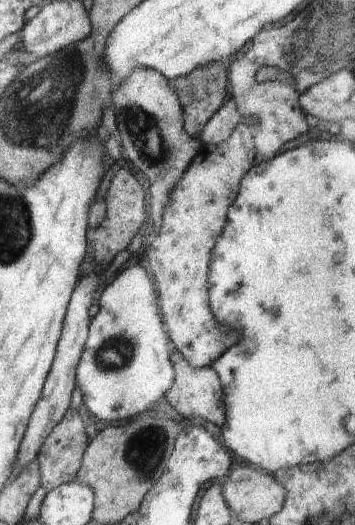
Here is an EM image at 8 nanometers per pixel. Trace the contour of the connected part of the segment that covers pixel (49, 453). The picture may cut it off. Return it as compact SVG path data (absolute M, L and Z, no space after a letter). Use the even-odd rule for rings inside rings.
M69 410L40 447L41 485L44 489L57 490L59 486L75 481L76 471L81 469L80 461L83 460L82 455L70 447L76 447L80 441L84 441L84 437L86 435L80 413Z

